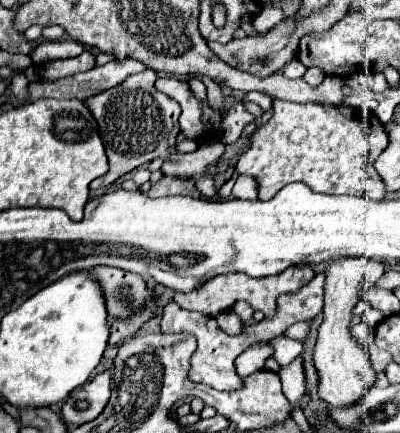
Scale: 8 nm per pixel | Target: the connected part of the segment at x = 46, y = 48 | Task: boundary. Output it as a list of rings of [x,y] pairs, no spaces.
[[[69,39],[69,41],[43,41],[33,51],[33,63],[43,65],[43,63],[49,63],[55,59],[69,59],[69,57],[81,55],[83,51],[85,51],[85,47],[73,39]]]

